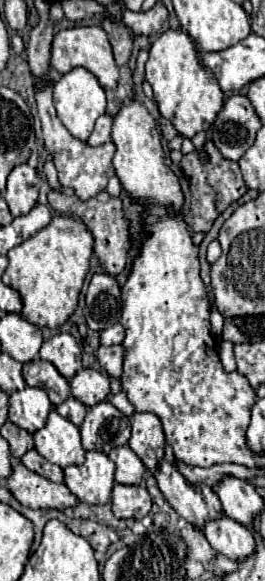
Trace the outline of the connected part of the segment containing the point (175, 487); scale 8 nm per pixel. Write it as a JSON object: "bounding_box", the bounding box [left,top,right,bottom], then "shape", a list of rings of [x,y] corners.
{"bounding_box":[154,459,222,527],"shape":[[[160,459],[154,477],[164,499],[192,525],[202,527],[206,519],[216,519],[222,515],[222,505],[214,489],[208,485],[192,485],[170,461]]]}

